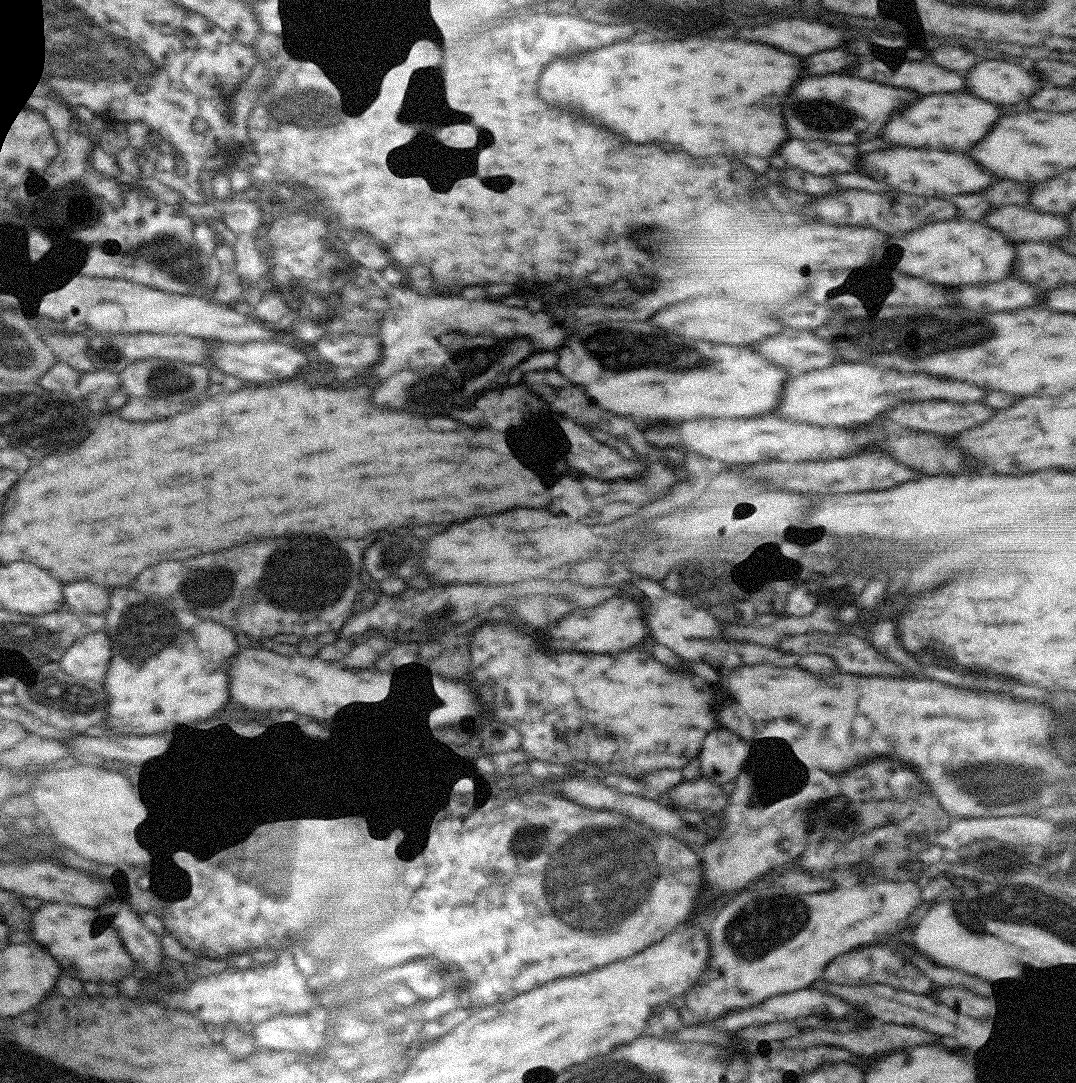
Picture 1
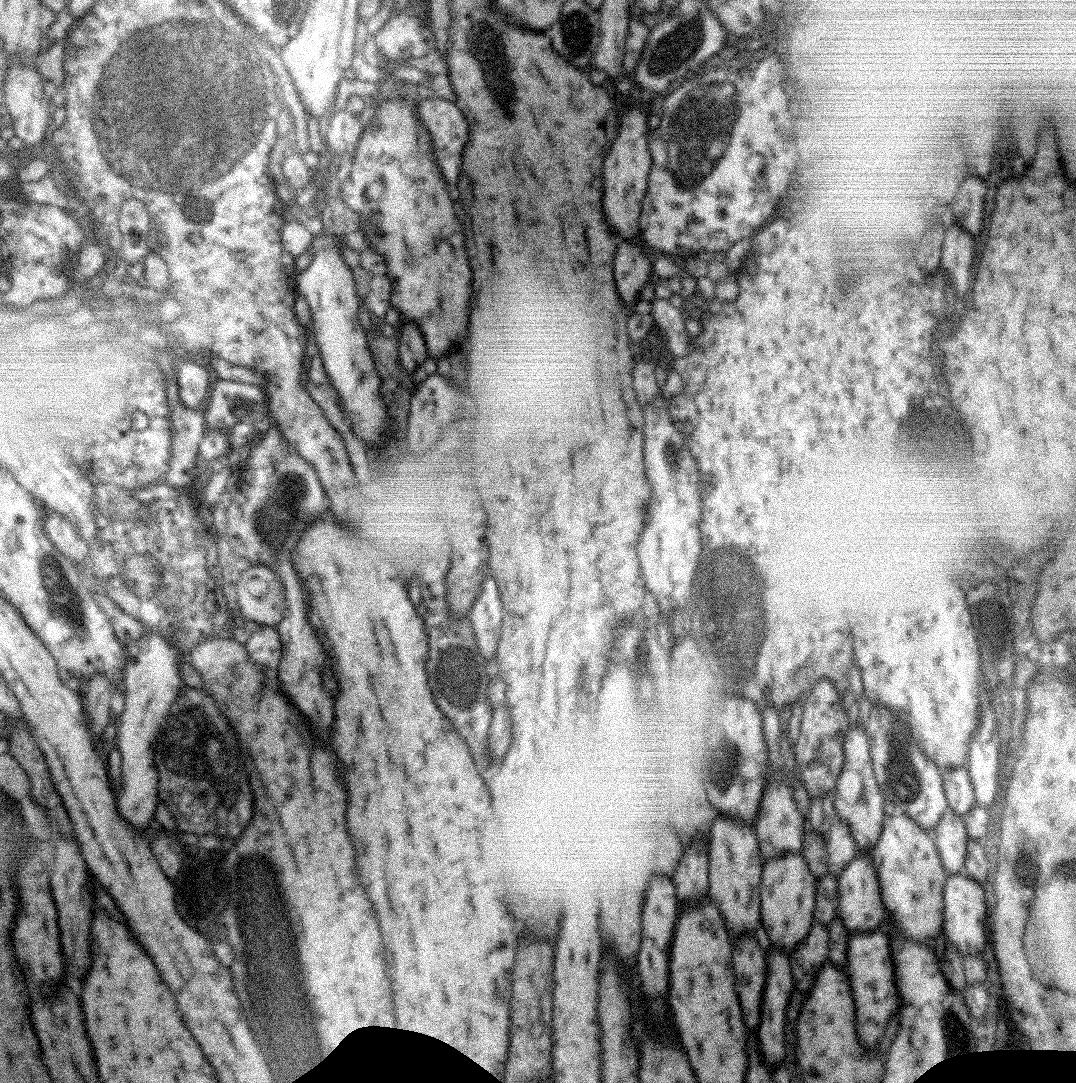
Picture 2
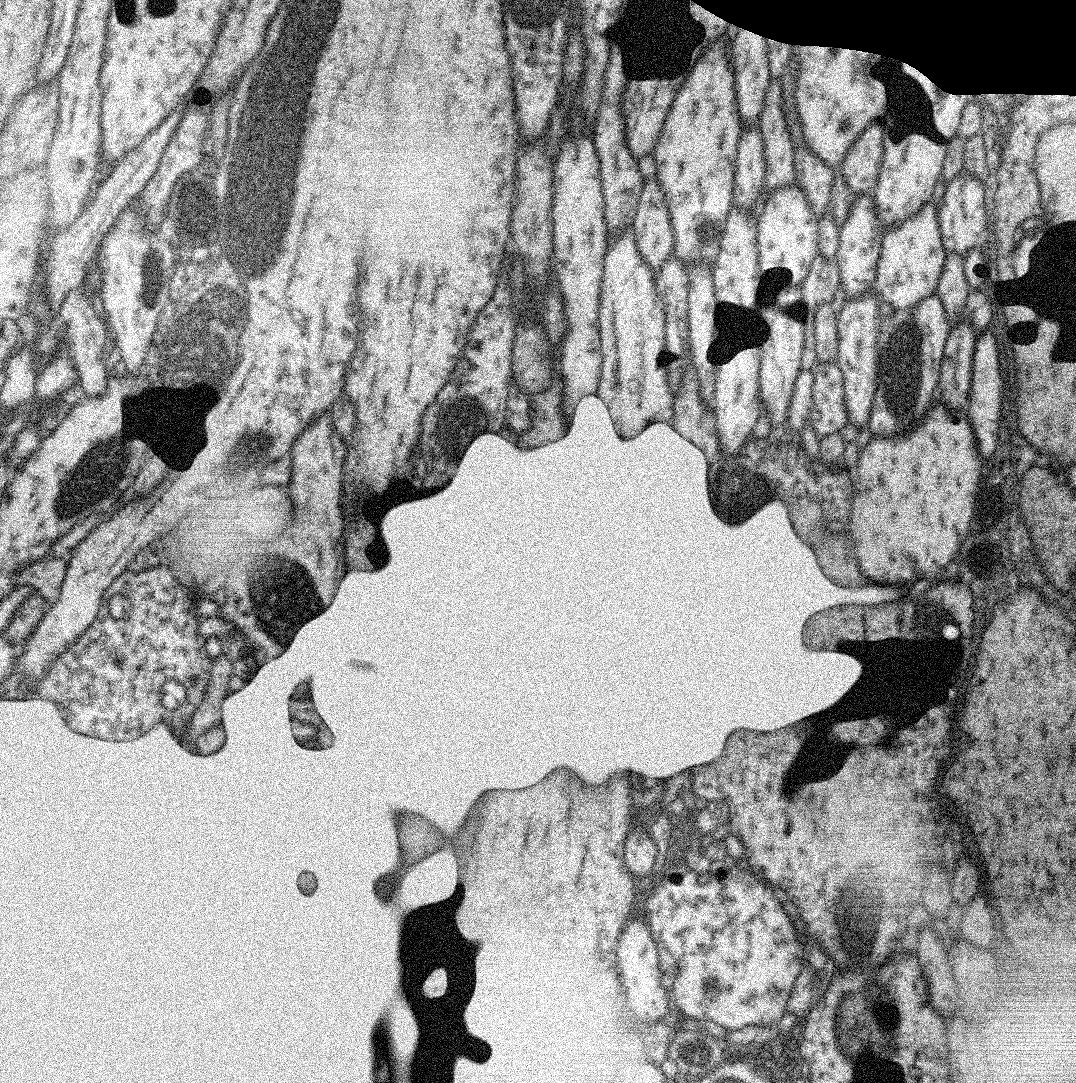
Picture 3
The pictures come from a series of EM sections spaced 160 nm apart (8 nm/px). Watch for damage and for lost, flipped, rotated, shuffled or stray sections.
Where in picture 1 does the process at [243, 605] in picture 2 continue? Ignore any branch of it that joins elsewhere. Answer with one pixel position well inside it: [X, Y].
[721, 755]

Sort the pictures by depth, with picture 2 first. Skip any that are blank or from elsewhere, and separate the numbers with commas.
2, 3, 1

